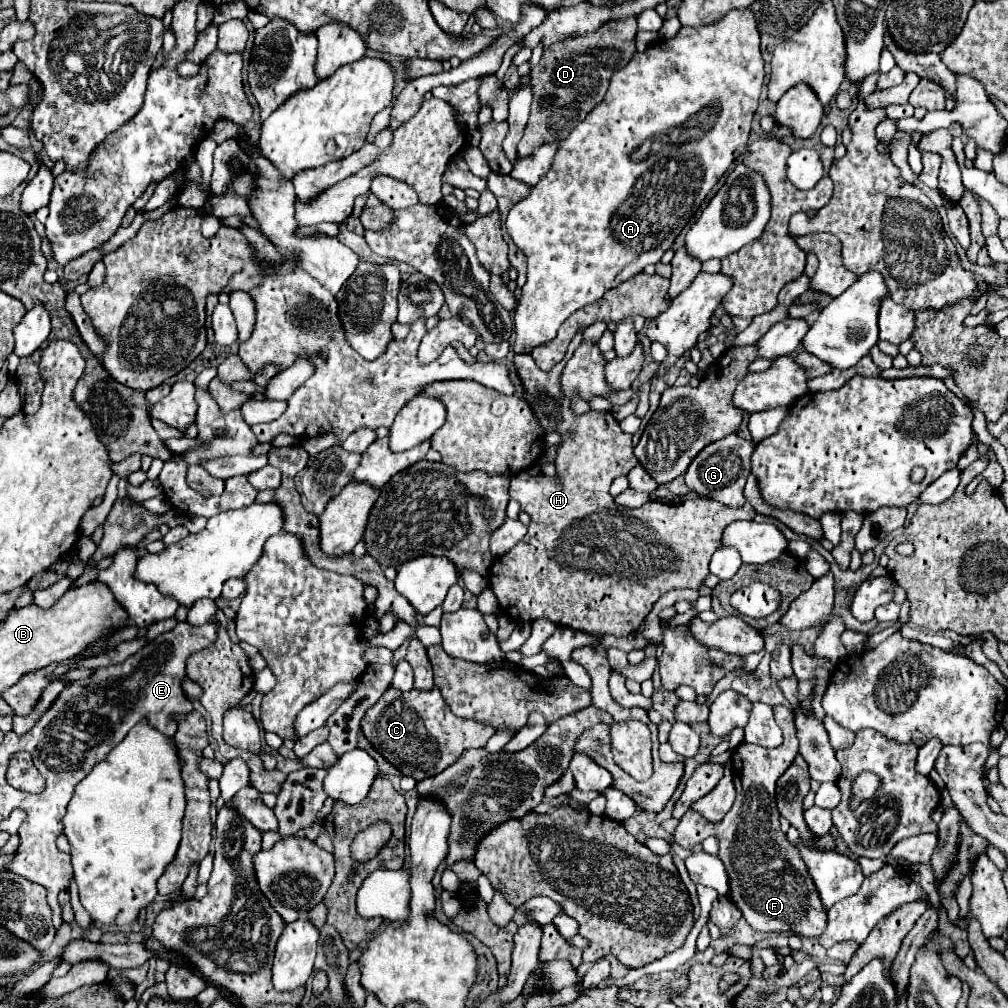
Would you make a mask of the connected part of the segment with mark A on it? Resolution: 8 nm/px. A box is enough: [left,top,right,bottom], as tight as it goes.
[506,8,764,354]

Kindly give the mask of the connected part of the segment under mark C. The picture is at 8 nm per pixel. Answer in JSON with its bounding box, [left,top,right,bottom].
[362,688,496,782]

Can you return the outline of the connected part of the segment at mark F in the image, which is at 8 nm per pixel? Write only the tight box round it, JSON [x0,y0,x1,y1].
[672,706,826,936]

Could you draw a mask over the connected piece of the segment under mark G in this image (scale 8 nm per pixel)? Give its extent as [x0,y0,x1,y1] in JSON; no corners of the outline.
[684,434,754,508]

